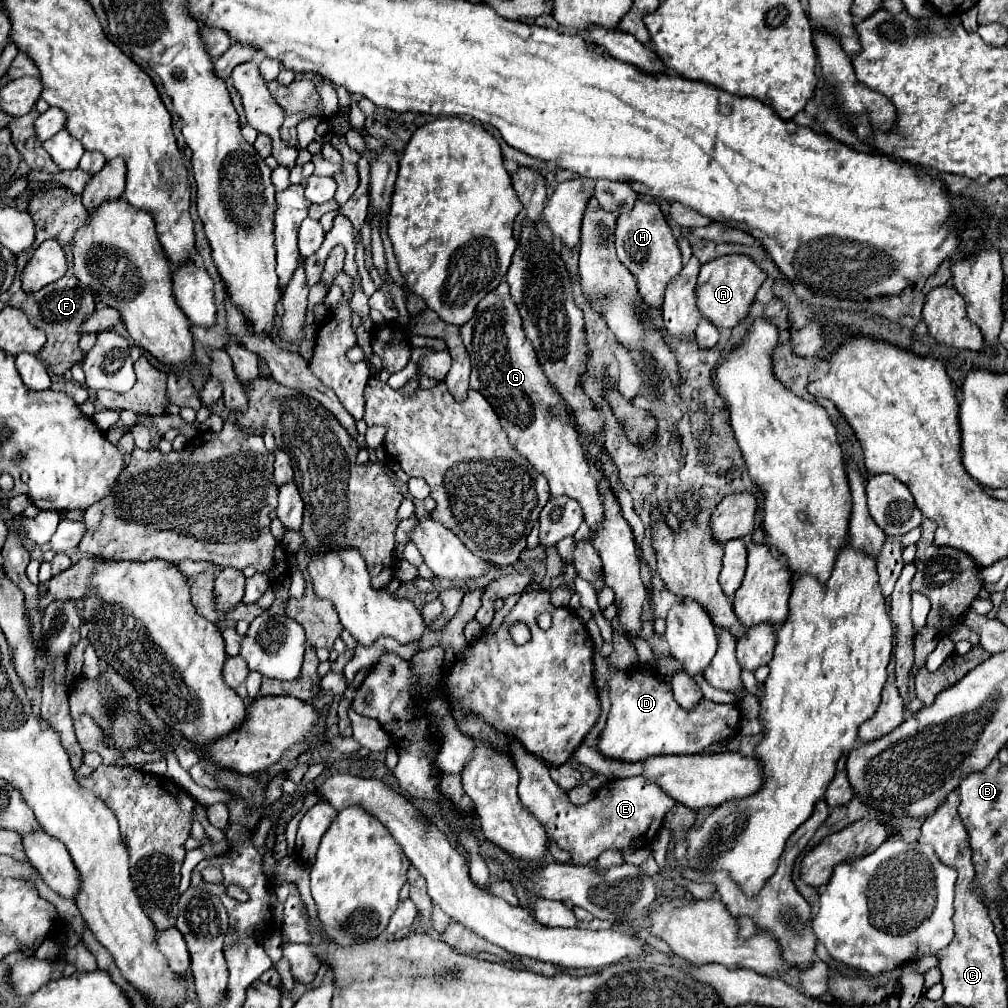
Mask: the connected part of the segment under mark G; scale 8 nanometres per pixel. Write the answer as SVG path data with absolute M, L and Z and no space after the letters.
M501 281L495 291L481 299L473 319L461 327L461 337L473 365L471 389L479 391L491 403L509 435L511 445L527 457L541 475L545 475L551 495L567 495L581 503L585 523L593 533L593 527L597 527L603 517L597 479L591 473L591 465L579 443L579 435L571 423L565 401L545 377L533 345L523 333L521 315L509 295L507 281Z

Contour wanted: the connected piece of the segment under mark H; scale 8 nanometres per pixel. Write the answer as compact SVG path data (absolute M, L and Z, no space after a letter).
M641 201L633 205L631 211L617 217L615 227L615 247L619 261L635 275L641 299L649 307L661 307L663 293L667 283L681 271L681 251L677 247L677 239L667 225L665 215L661 213L661 207L653 201Z

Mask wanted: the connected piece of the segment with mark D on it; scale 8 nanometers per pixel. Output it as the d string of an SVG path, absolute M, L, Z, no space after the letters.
M589 619L587 629L595 643L595 681L597 687L605 687L609 683L611 689L611 711L607 725L599 739L599 751L613 759L623 761L645 761L653 755L687 755L701 753L715 741L735 737L739 731L739 709L735 705L721 705L707 699L701 699L693 711L685 711L673 699L671 685L655 677L655 671L643 673L641 669L629 671L613 671L607 663L607 657L599 655L603 637L595 619Z

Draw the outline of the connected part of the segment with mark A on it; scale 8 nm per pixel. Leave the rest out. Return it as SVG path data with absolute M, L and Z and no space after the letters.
M725 255L721 259L713 259L705 263L699 271L697 307L701 315L707 317L717 329L733 329L739 321L747 317L749 307L755 301L755 293L765 279L767 273L745 255Z

